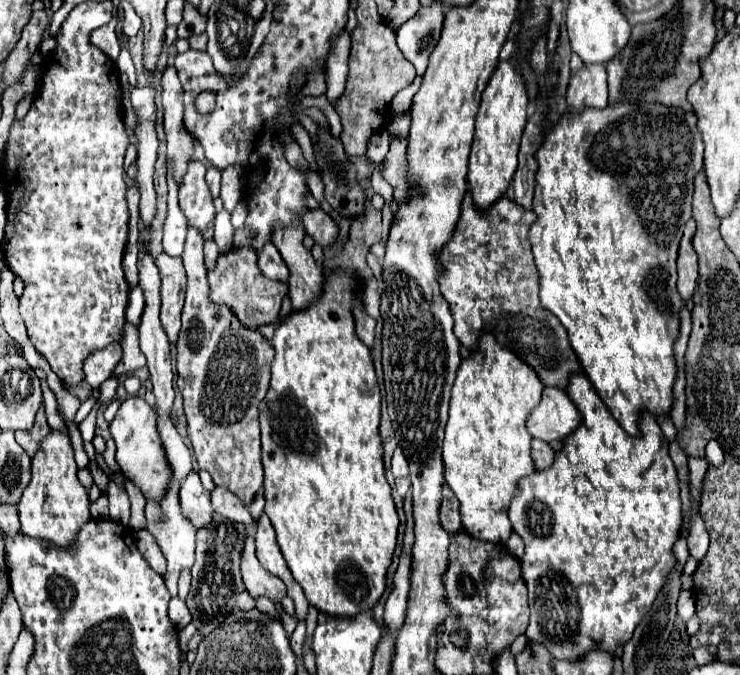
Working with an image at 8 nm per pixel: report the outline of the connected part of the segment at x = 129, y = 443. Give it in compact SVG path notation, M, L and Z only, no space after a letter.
M129 397L121 403L115 419L109 423L111 437L117 443L117 463L125 477L141 487L147 499L161 499L161 487L169 479L169 467L165 467L165 455L161 455L161 441L157 439L155 411L141 397Z

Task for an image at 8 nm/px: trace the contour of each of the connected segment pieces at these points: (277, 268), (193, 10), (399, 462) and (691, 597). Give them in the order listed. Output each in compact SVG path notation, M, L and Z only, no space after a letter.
M269 243L269 247L265 247L265 251L261 251L261 255L257 255L257 265L261 269L261 273L273 281L283 281L287 283L289 279L289 269L283 261L283 257L279 255L277 247L273 243Z
M185 1L183 7L183 23L177 27L177 37L189 37L189 35L199 35L205 31L205 17L199 15L197 7L193 7L189 1Z
M397 447L395 449L395 455L393 455L393 477L407 477L409 474L409 464L408 461L403 457L403 451Z
M691 589L681 591L679 603L677 603L677 613L685 623L695 615L695 593Z

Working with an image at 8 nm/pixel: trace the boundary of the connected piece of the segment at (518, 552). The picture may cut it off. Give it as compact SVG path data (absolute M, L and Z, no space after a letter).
M513 531L511 533L511 537L509 537L509 541L505 543L505 547L509 549L509 553L513 553L513 557L517 557L517 559L521 559L523 557L523 539Z

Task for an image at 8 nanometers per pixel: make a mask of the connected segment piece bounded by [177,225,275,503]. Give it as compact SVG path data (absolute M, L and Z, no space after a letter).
M187 227L187 239L185 239L185 247L183 247L183 265L185 265L185 271L187 271L187 297L185 297L185 307L183 307L183 327L181 327L181 333L179 333L179 341L177 341L177 387L183 395L183 407L185 407L185 417L187 417L187 433L189 433L189 439L191 439L191 445L193 445L193 451L195 451L195 457L197 457L197 463L199 463L199 469L205 469L211 477L213 477L213 483L219 485L219 487L225 487L229 489L231 493L235 493L243 503L251 503L255 493L261 489L263 485L263 465L261 465L261 441L259 441L259 403L261 399L265 397L265 391L269 387L269 369L271 369L271 361L275 357L275 351L273 351L273 345L261 335L259 329L249 329L245 327L237 315L231 311L231 307L225 307L225 305L219 305L219 303L213 303L209 299L209 283L207 283L207 269L203 265L203 237L201 233L195 229L195 227Z

